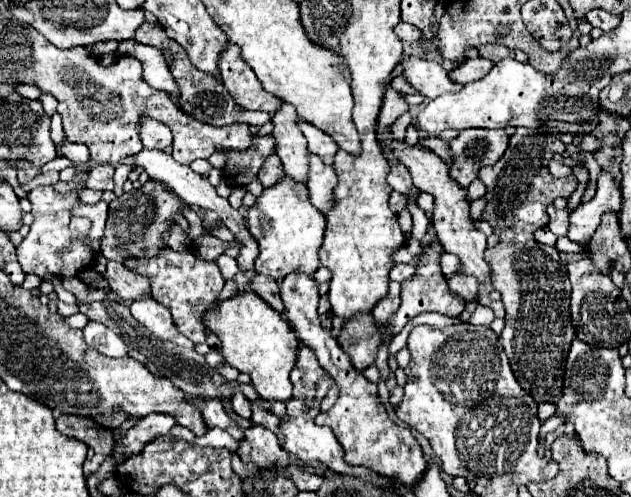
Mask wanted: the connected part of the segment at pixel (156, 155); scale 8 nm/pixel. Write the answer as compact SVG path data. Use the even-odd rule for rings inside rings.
M142 149L140 153L132 155L132 159L134 159L134 165L140 165L152 179L166 183L180 199L184 199L186 205L192 205L192 207L196 205L196 207L202 207L202 209L212 209L212 211L216 211L218 217L222 219L222 223L234 233L236 241L244 245L244 247L240 249L240 255L238 255L238 265L240 265L240 269L246 271L246 269L252 269L252 267L254 267L254 259L256 259L256 255L258 255L256 241L254 241L252 235L246 231L244 221L242 221L242 215L240 215L236 209L230 207L230 203L228 203L226 197L220 197L220 195L216 193L216 189L210 185L210 181L208 181L206 177L194 173L188 165L176 163L176 161L172 159L172 155L168 155L168 153L160 151L160 149Z

